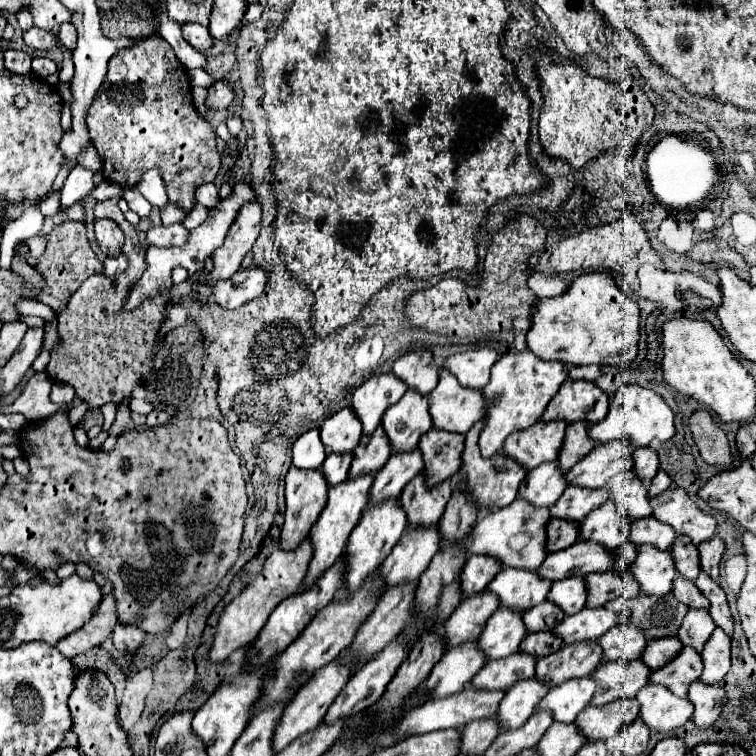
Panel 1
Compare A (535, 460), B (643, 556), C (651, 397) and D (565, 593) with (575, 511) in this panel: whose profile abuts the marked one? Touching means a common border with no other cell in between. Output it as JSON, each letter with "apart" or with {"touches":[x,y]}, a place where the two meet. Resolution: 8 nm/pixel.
{"A":"apart","B":"apart","C":"apart","D":"apart"}

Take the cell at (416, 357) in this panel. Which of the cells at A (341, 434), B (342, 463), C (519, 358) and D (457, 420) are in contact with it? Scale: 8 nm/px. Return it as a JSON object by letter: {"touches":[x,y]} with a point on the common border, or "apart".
{"A":"apart","B":"apart","C":"apart","D":{"touches":[437,382]}}

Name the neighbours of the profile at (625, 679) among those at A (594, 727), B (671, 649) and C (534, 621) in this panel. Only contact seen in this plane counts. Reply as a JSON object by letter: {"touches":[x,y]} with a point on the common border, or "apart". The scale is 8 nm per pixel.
{"A":{"touches":[611,701]},"B":{"touches":[646,664]},"C":"apart"}

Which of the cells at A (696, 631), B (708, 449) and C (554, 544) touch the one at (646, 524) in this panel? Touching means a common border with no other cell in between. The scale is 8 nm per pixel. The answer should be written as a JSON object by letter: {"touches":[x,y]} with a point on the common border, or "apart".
{"A":"apart","B":"apart","C":"apart"}

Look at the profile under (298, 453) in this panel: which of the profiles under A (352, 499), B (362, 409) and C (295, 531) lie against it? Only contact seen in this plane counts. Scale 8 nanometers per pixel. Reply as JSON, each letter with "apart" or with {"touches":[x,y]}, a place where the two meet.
{"A":"apart","B":"apart","C":{"touches":[305,469]}}

